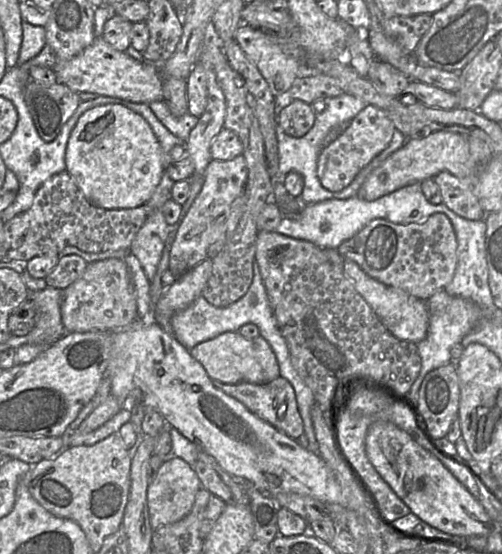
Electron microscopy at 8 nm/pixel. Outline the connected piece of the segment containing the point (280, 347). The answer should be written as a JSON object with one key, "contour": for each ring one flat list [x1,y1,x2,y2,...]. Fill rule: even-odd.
{"contour":[[256,260,253,262,252,283,246,294,238,301,226,307,215,307,203,296,199,296,191,303,190,306,175,313,171,318,172,335,188,350,191,350,193,347,202,342,216,338,223,333,238,332,242,326,248,323,255,324,258,327,260,336,268,342,276,356,280,376,292,385,296,395,298,411,303,420,303,435,305,435,308,439,307,450,319,454,318,442,315,437,311,419,311,407,315,404,315,399,309,387,304,383,292,365,288,344,282,336,277,320,273,314]]}

